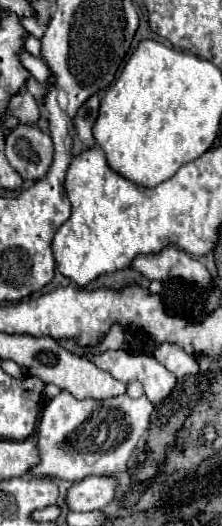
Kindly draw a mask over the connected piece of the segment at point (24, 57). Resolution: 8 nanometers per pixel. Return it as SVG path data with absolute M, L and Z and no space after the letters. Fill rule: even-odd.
M20 51L18 59L30 71L30 75L34 79L38 79L40 83L46 83L46 79L48 79L48 67L44 67L44 63L40 59L36 59L34 55L30 55L28 51Z

